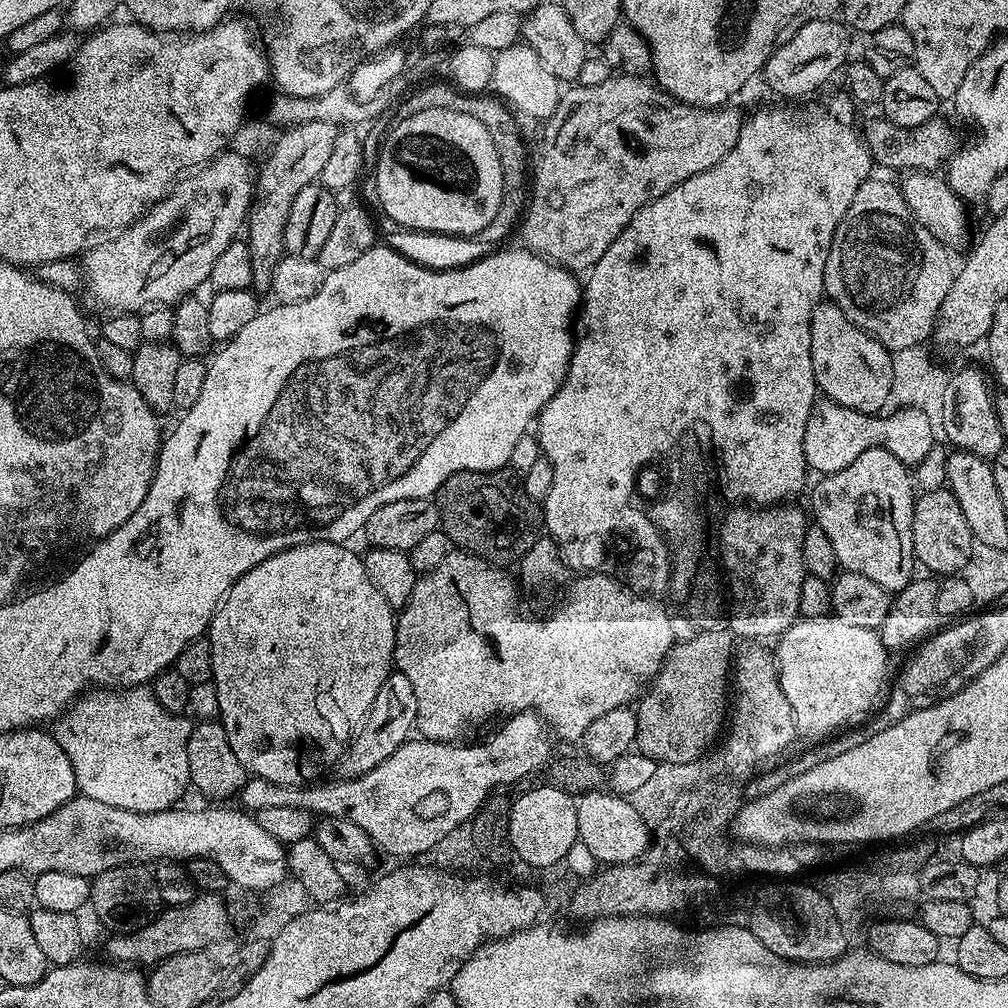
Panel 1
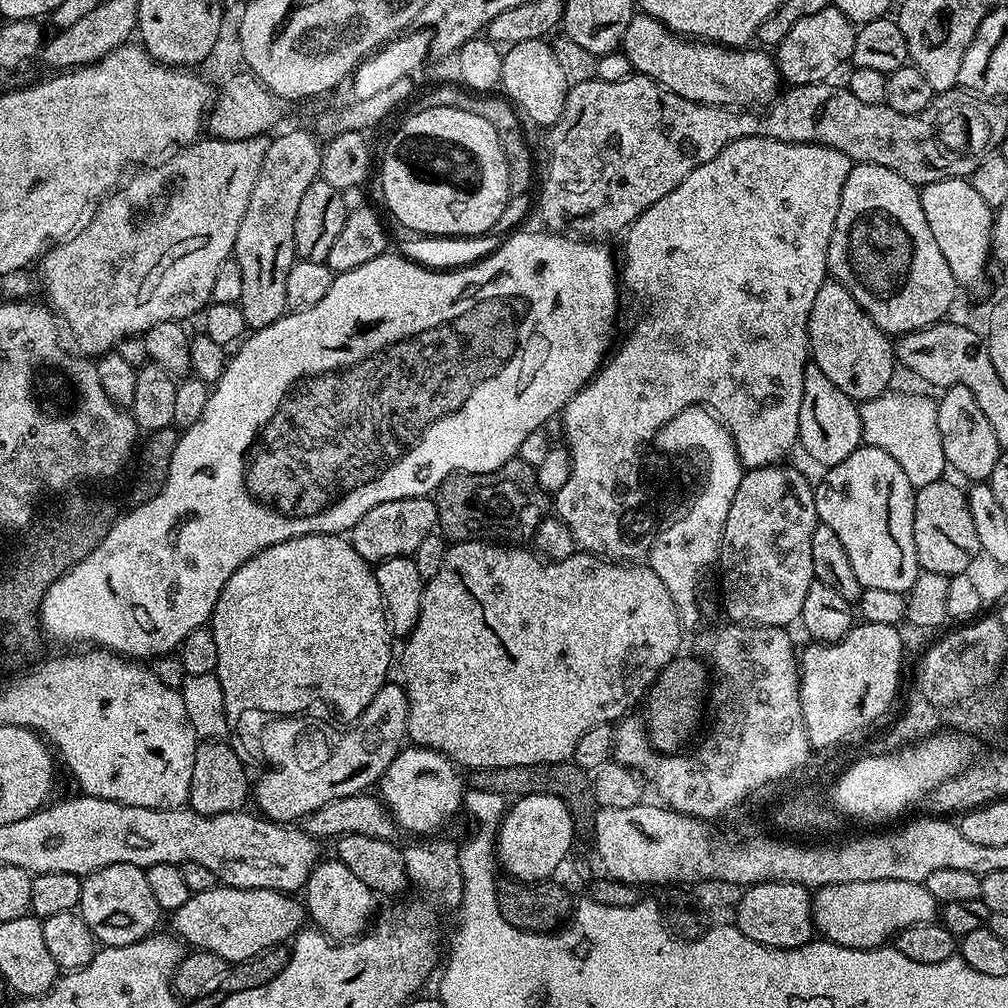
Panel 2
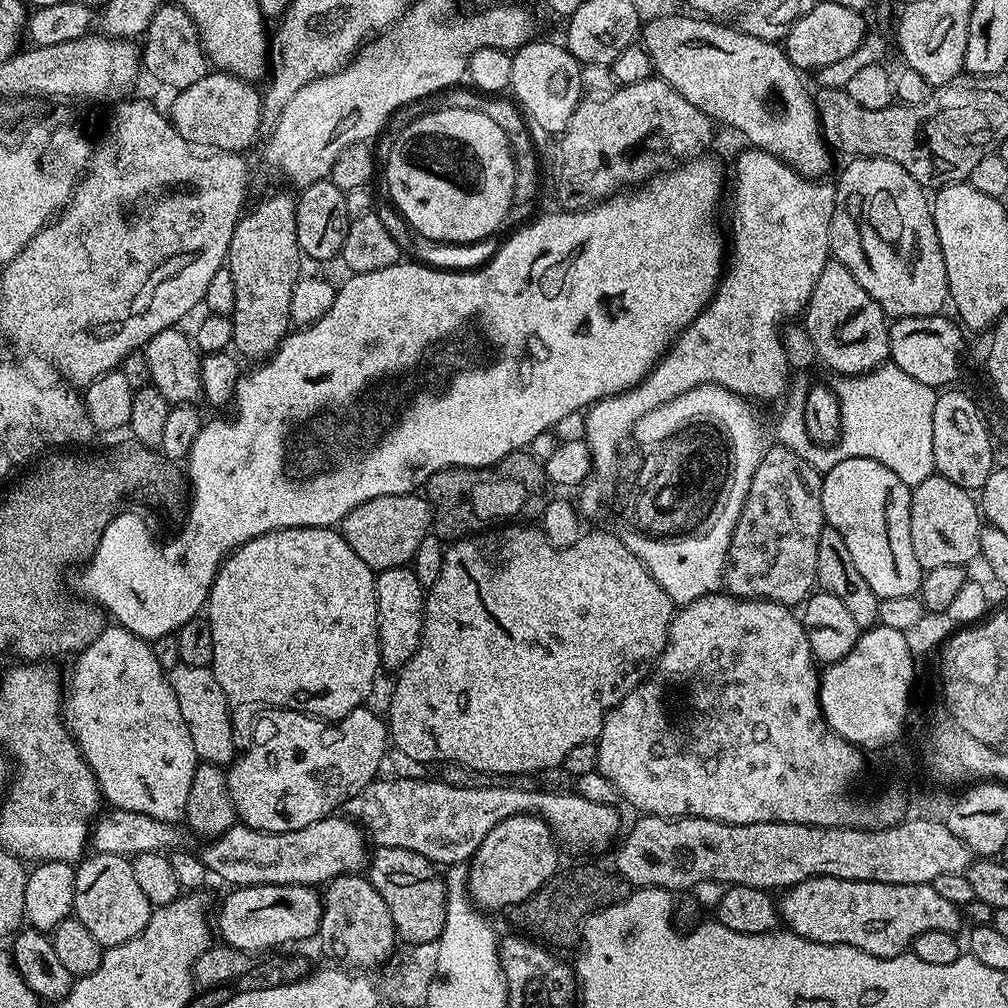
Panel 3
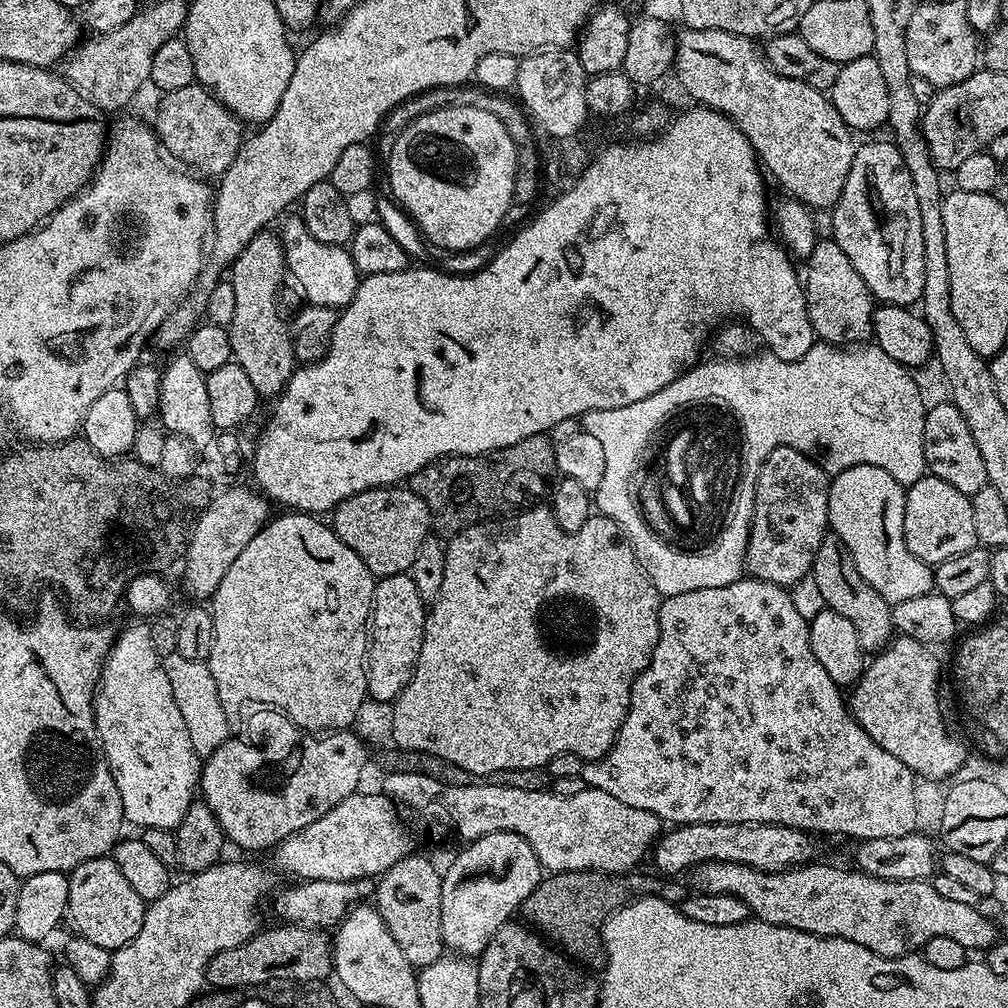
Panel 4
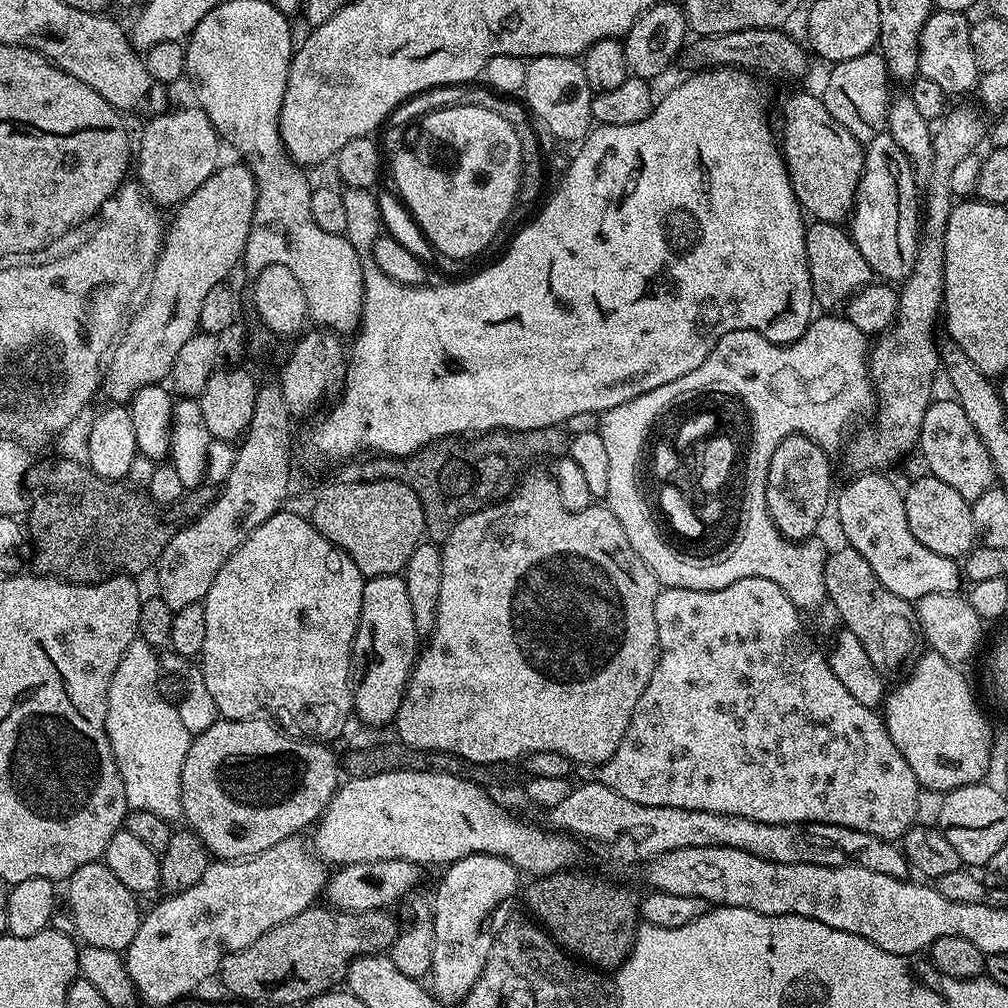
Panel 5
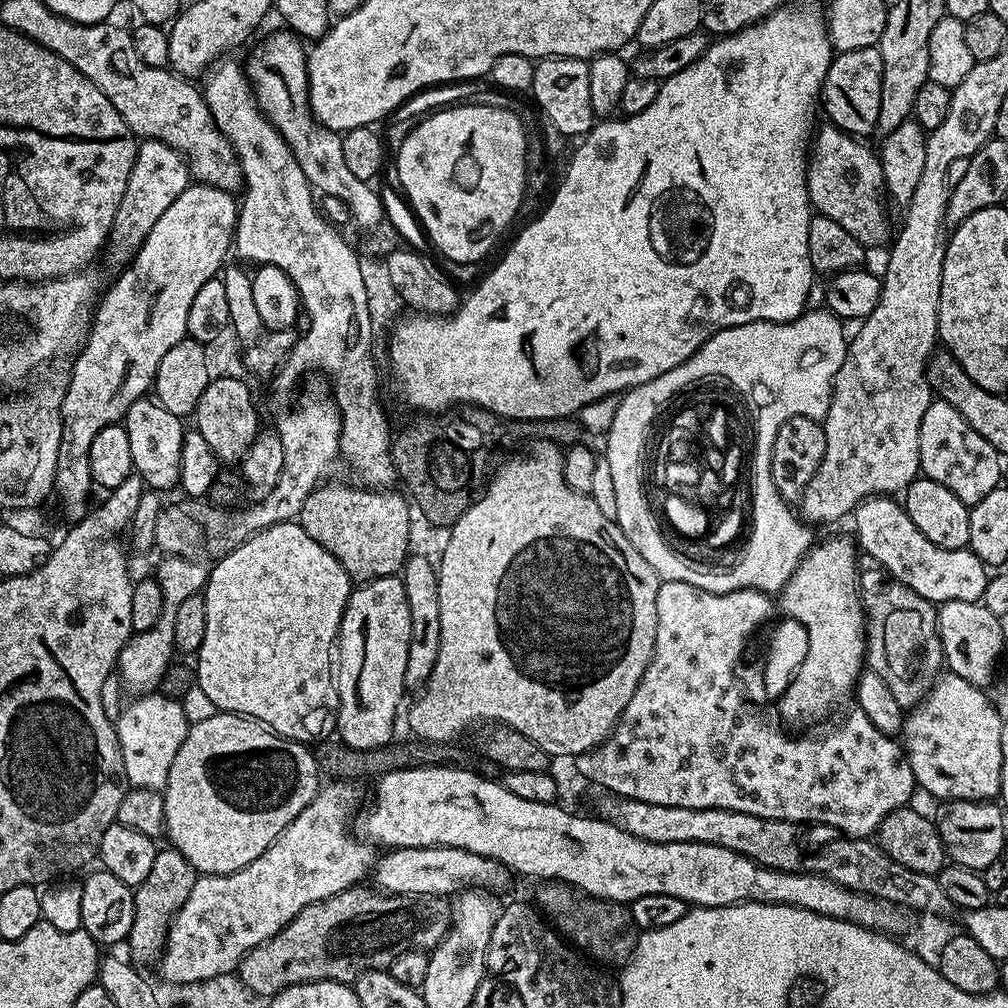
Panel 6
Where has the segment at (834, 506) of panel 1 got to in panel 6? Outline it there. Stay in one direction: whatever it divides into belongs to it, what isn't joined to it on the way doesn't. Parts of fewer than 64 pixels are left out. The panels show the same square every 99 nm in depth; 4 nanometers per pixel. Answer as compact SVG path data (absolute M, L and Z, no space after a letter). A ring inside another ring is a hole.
M888 494L869 496L868 499L856 505L855 516L856 536L854 535L854 540L862 549L863 555L865 552L866 555L873 556L876 559L873 561L879 567L883 568L889 576L893 576L899 584L904 584L910 590L914 590L914 594L931 600L936 606L946 602L983 601L984 591L990 579L990 572L985 564L973 554L969 547L946 550L942 546L934 546L934 542L930 542L930 538L926 538L926 534L922 534L918 530L918 526L914 526L914 522L910 522L904 505L899 499Z

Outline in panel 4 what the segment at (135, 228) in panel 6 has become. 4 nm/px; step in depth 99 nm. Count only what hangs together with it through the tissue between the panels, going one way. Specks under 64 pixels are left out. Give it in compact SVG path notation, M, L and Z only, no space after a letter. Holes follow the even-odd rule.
M196 82L181 90L165 93L161 99L154 129L173 157L185 165L193 164L188 166L205 177L223 176L244 141L243 123L205 86Z

